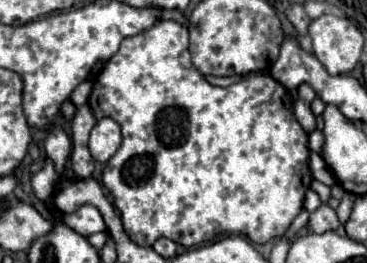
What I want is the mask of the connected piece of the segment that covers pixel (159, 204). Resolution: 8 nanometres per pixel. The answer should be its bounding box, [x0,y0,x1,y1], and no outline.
[89,21,313,247]

